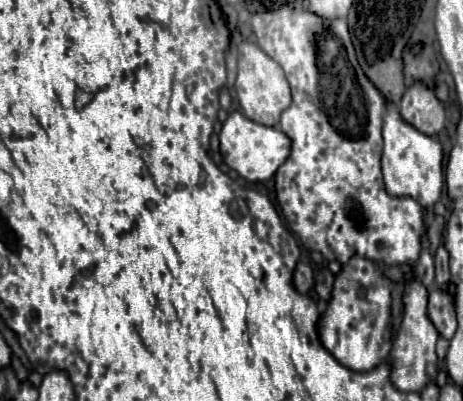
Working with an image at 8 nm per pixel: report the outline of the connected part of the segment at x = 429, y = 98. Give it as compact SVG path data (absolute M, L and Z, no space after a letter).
M420 81L406 89L398 105L398 111L408 125L416 127L428 137L434 137L444 129L444 121L446 121L444 103L438 101L434 91L422 85Z

